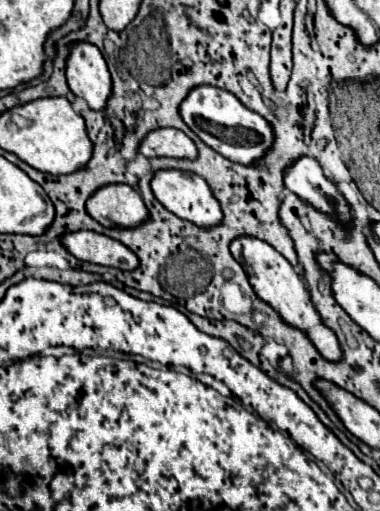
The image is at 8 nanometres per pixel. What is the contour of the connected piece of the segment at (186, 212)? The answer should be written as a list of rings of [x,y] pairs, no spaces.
[[[156,170],[152,176],[152,192],[156,196],[156,200],[168,208],[170,212],[174,212],[176,216],[180,216],[182,220],[190,220],[202,228],[210,228],[214,224],[218,224],[222,220],[222,210],[218,200],[212,196],[212,190],[208,188],[206,180],[192,174],[192,172],[184,172],[184,170]]]

